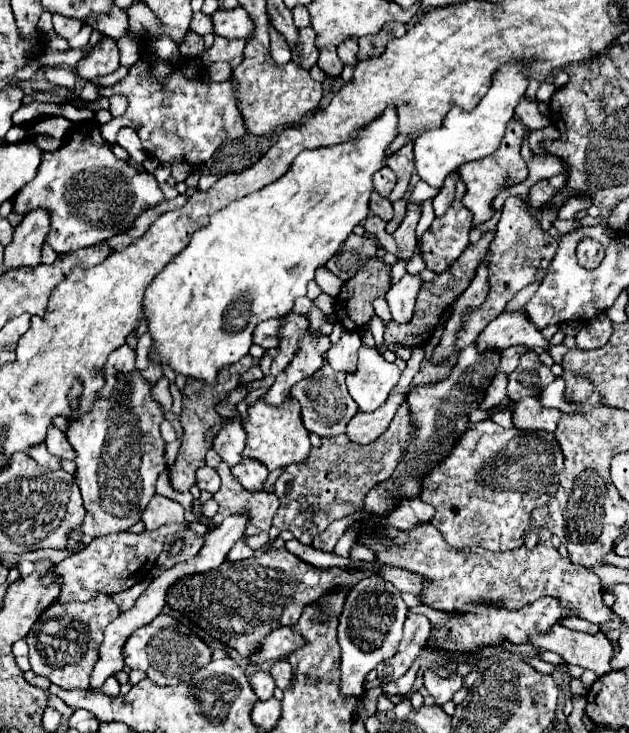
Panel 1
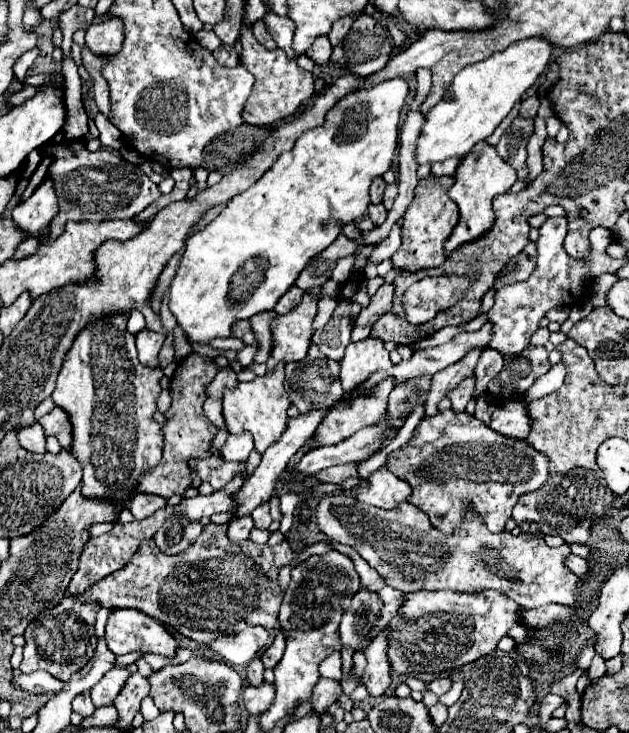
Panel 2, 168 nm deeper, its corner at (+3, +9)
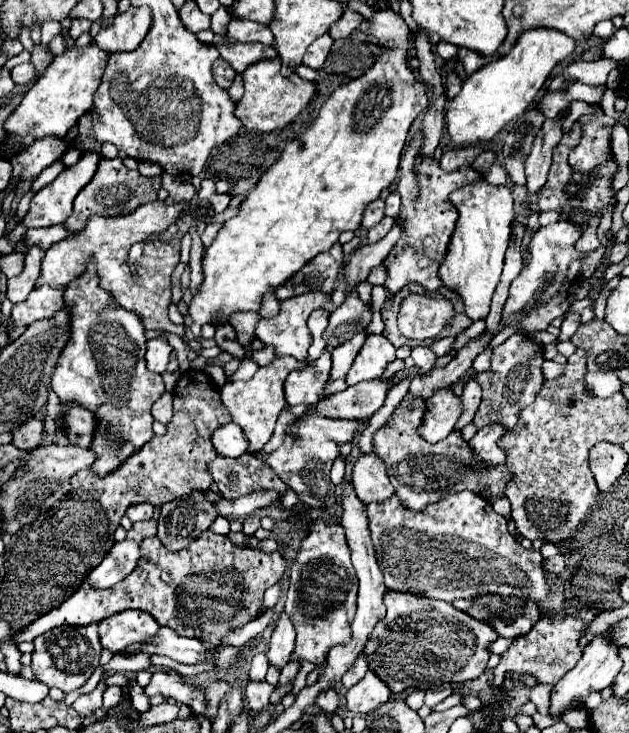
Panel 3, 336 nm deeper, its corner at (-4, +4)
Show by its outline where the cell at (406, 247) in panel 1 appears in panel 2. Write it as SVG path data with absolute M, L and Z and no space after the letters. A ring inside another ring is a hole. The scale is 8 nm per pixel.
M394 224L392 230L390 230L390 234L388 234L388 238L382 240L382 242L376 246L376 250L370 254L370 260L372 260L374 264L380 264L382 260L392 258L392 256L400 250L400 246L402 246L400 230L402 230L402 226L400 226L400 224Z

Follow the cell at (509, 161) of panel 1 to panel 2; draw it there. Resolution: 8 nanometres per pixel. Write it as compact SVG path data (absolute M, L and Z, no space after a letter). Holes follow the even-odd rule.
M486 140L478 142L478 146L470 154L466 154L466 158L460 160L460 166L458 166L454 178L456 178L456 184L450 188L448 196L458 204L460 220L458 220L458 226L454 228L452 236L446 242L446 254L450 254L454 248L462 246L464 242L480 238L494 224L492 198L502 192L508 192L510 186L518 180L516 170L510 164L506 164L498 156L496 148L492 144L488 144Z

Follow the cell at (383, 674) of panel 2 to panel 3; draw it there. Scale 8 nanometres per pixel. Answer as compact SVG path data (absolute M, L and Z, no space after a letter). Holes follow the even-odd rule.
M369 671L357 685L347 691L347 709L351 713L369 713L385 703L389 695L389 687L385 687L385 683L381 683L381 679L377 679L377 675Z

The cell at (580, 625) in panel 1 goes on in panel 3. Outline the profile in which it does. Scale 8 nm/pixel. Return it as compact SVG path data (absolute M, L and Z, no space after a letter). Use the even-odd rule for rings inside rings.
M477 595L471 599L457 599L453 607L489 623L499 637L521 637L529 633L539 619L539 605L527 597L501 597L501 595Z

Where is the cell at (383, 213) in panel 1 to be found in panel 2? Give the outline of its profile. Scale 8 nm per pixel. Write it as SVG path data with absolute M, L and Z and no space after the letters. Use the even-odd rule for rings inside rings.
M370 204L368 206L368 216L372 218L372 222L376 224L376 226L380 226L384 220L386 220L386 208L384 208L384 204Z

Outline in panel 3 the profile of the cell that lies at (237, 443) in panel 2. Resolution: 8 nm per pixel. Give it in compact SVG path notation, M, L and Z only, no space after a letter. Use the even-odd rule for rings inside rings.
M225 423L213 431L213 445L219 455L237 457L247 453L249 443L245 443L245 437L235 423Z

